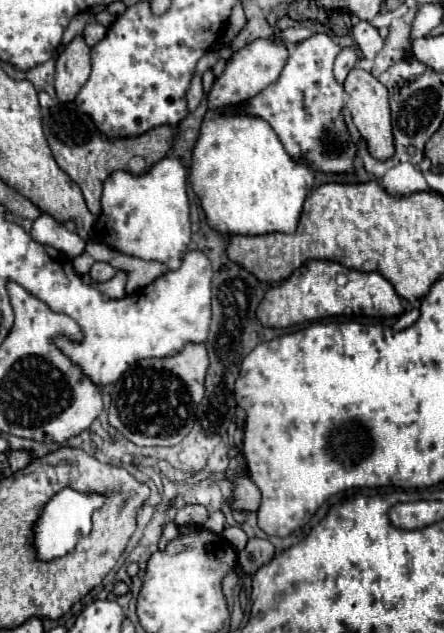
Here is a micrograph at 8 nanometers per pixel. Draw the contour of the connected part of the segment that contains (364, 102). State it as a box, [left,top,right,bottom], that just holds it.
[343,68,395,160]

